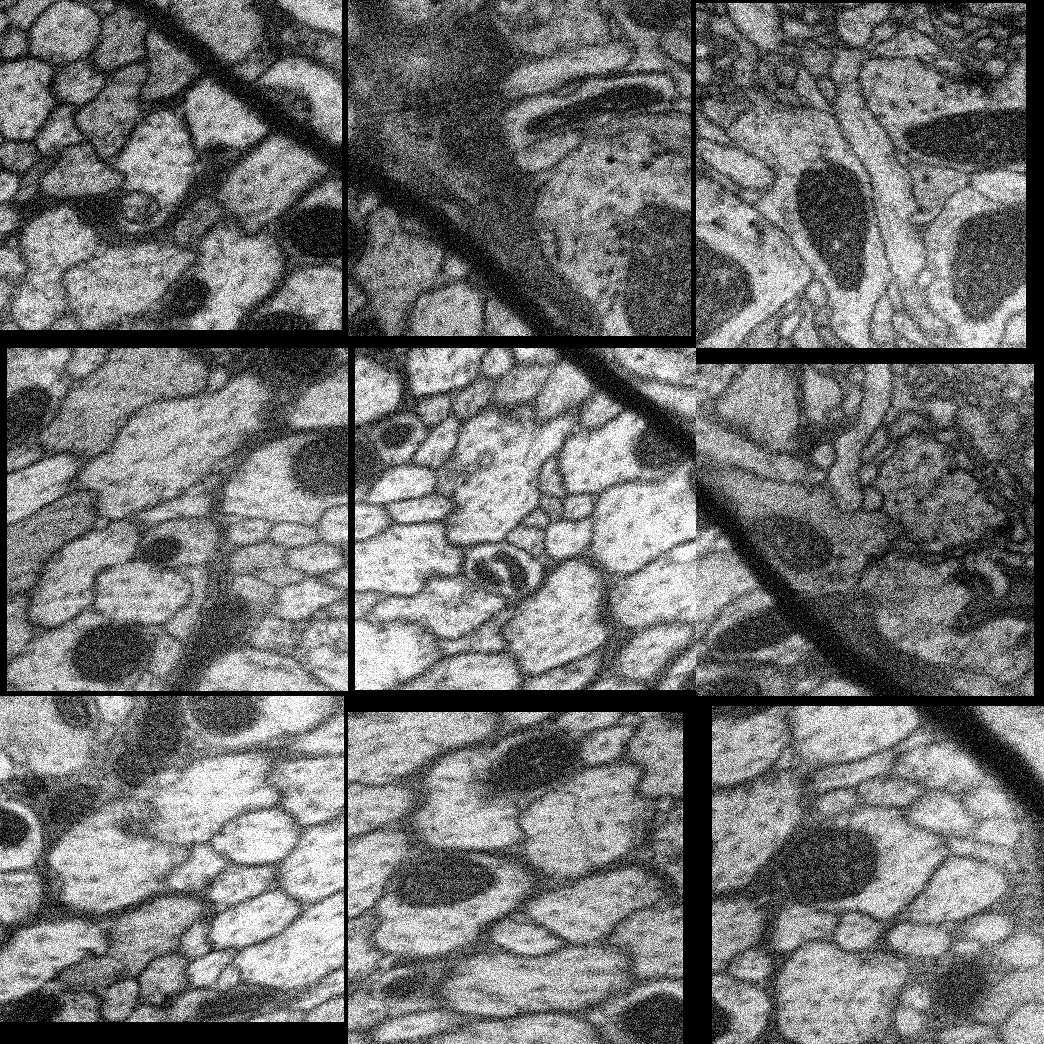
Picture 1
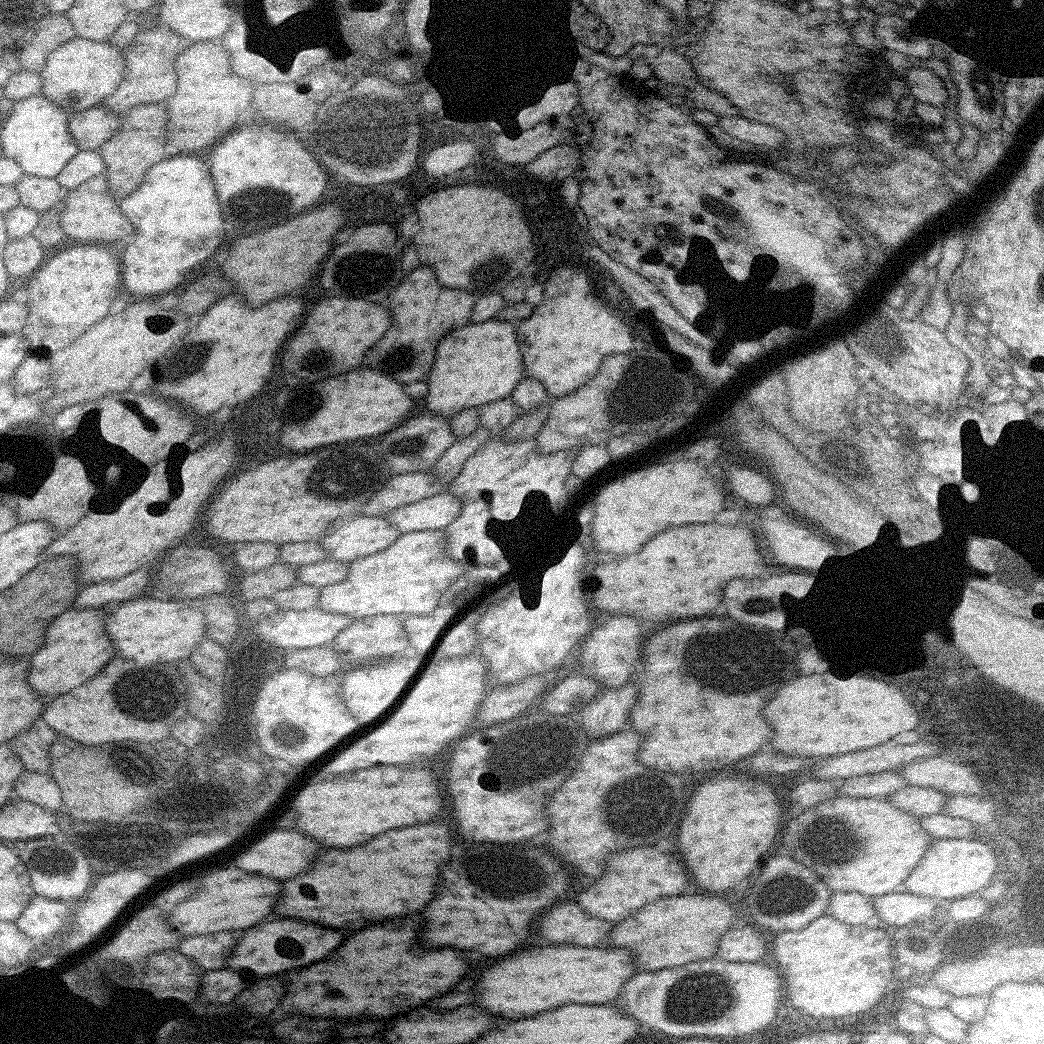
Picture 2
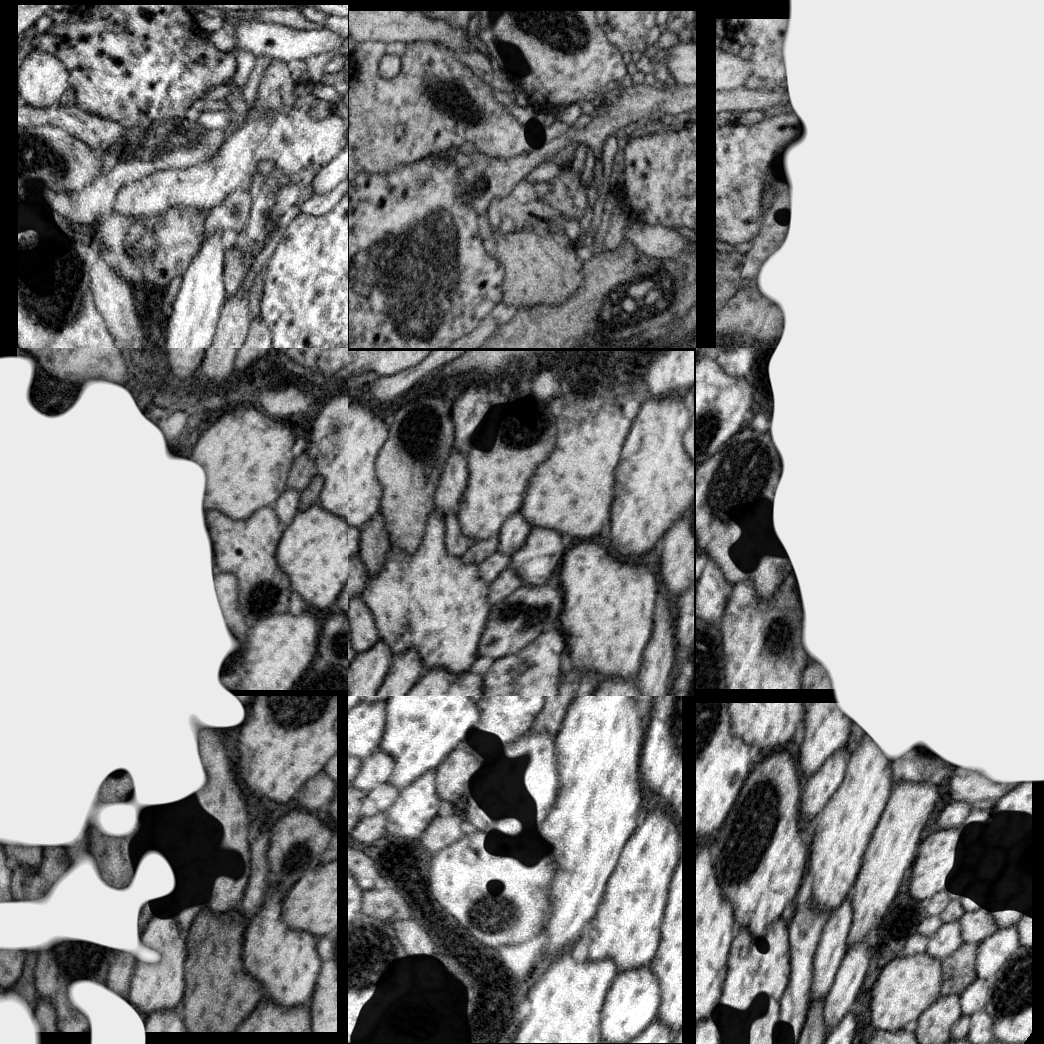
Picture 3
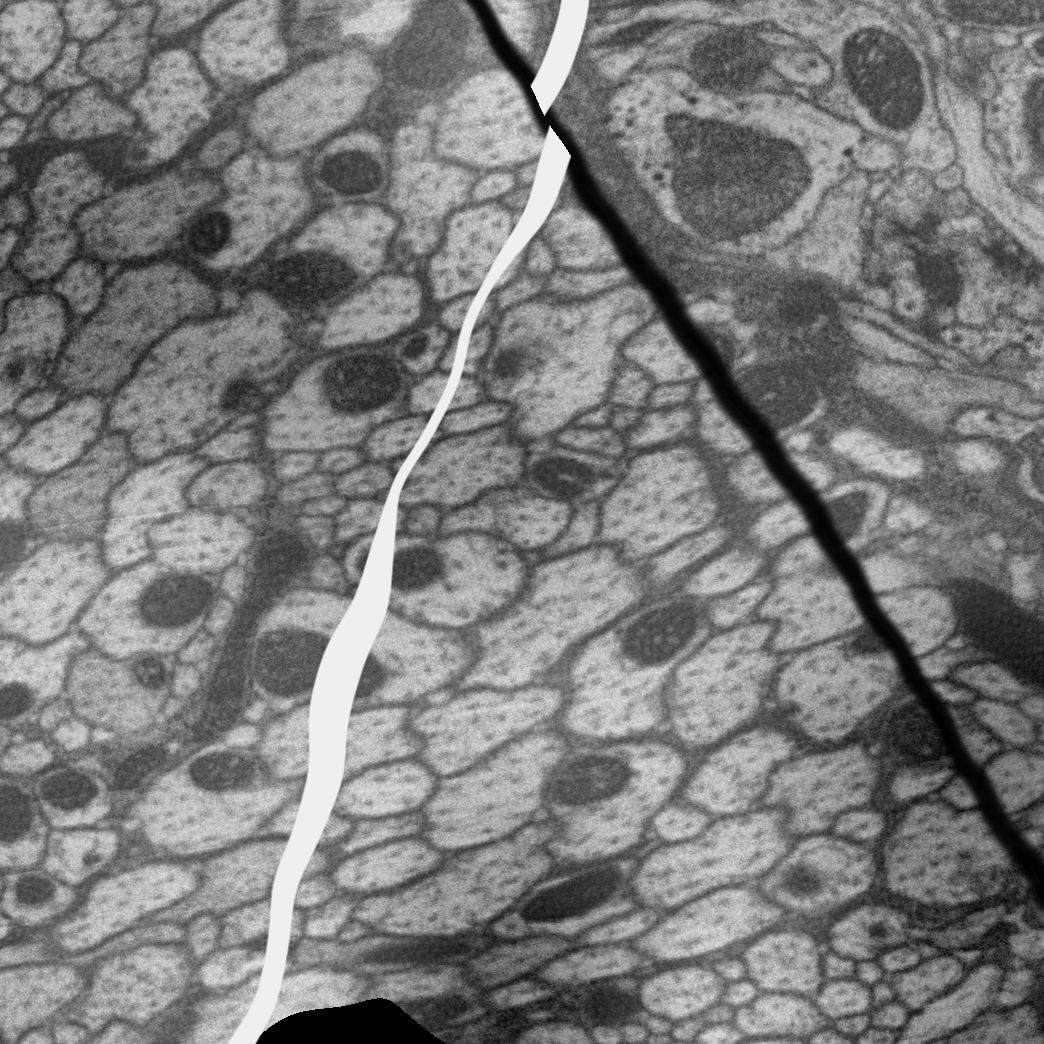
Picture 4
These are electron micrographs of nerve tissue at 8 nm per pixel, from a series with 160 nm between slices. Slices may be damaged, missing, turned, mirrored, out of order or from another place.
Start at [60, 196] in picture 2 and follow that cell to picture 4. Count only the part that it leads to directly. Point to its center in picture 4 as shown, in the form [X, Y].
[25, 99]

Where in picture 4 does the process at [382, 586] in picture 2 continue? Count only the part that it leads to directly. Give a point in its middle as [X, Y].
[454, 474]

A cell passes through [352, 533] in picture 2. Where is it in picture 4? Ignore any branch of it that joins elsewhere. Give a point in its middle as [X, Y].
[394, 440]

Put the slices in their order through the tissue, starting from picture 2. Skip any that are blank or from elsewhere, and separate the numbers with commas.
2, 3, 1, 4

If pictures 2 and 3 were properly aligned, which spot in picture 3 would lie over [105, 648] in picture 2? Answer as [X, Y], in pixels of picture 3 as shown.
[299, 957]

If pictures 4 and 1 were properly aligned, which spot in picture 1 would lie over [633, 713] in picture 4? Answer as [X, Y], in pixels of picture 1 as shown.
[515, 825]

